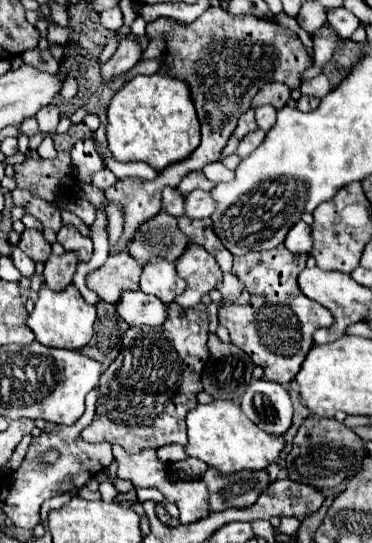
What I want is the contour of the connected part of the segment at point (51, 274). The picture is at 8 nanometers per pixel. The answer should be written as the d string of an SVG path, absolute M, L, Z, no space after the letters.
M65 251L63 255L51 253L49 259L45 261L45 285L53 291L65 289L73 281L73 275L77 271L77 253Z

